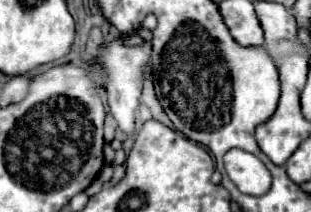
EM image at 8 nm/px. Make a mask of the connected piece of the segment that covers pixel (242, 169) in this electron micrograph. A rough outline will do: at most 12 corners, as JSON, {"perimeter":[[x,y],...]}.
{"perimeter":[[233,148],[223,162],[243,194],[261,196],[271,174],[251,152]]}

